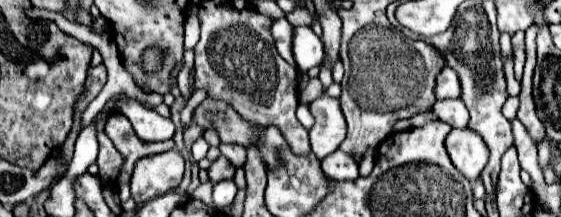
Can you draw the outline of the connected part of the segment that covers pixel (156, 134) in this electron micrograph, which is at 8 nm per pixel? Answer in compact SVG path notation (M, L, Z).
M114 95L104 111L118 111L122 115L128 115L134 131L144 141L166 141L174 135L174 123L170 119L164 119L162 115L156 115L152 109L142 107L136 99L128 99L126 95Z

